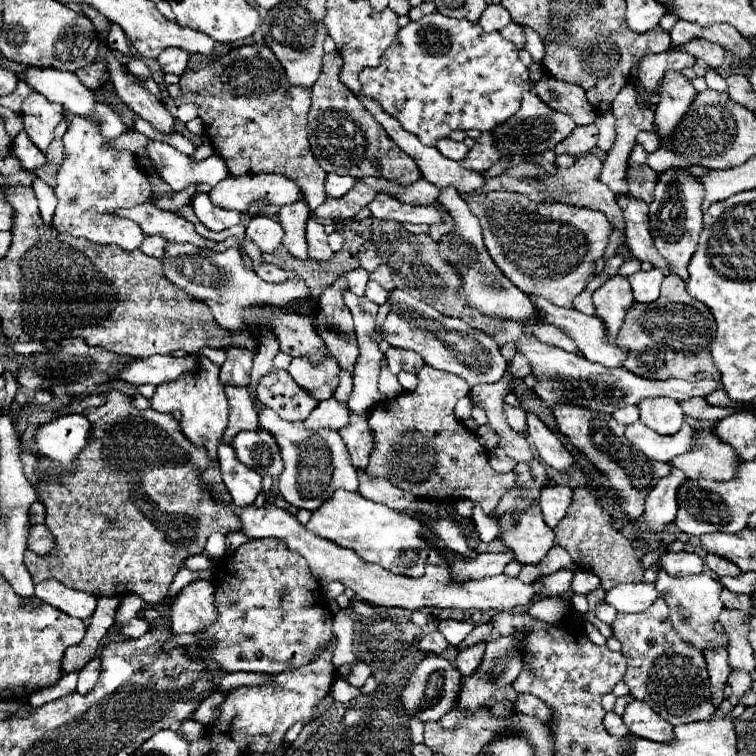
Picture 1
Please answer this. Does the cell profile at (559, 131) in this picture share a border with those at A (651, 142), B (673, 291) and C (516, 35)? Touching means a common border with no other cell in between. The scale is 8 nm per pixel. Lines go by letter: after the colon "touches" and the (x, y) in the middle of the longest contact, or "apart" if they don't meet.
A: apart
B: apart
C: apart

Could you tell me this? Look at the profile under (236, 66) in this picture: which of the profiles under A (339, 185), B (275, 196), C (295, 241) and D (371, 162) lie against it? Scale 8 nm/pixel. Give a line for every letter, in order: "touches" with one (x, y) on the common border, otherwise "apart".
A: touches (324, 185)
B: touches (273, 173)
C: touches (306, 204)
D: touches (307, 135)

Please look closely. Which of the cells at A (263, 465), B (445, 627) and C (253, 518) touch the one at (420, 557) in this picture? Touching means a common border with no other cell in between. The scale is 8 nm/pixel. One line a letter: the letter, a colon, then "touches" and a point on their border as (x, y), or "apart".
A: apart
B: apart
C: touches (373, 563)

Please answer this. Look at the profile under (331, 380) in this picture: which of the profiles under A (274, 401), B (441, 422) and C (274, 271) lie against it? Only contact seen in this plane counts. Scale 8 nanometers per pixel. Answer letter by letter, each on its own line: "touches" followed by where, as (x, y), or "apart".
A: touches (301, 388)
B: apart
C: apart

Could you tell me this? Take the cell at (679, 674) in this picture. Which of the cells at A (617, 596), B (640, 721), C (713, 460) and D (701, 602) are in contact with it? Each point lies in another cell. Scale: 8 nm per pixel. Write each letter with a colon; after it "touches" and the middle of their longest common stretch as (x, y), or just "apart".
A: touches (641, 611)
B: touches (655, 711)
C: apart
D: touches (676, 631)

